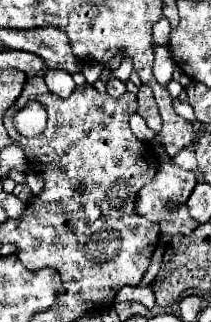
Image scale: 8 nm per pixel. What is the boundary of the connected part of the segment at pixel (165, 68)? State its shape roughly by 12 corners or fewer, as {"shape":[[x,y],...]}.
{"shape":[[154,44],[154,78],[160,86],[172,80],[176,68],[168,46]]}

